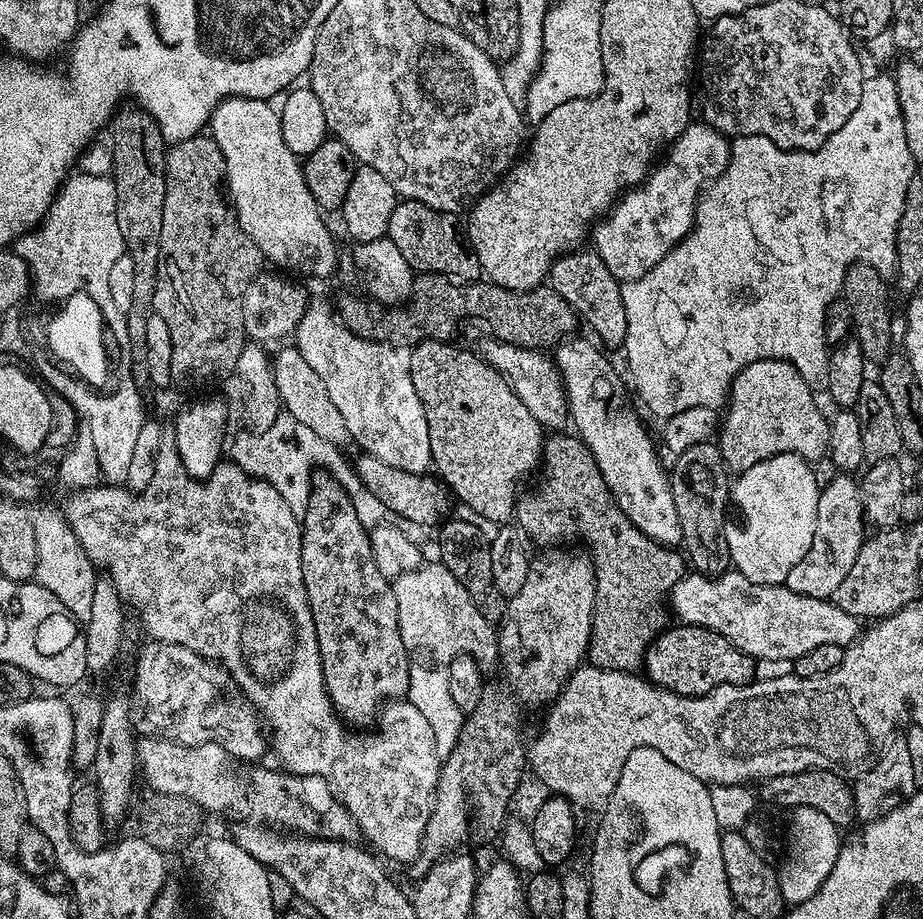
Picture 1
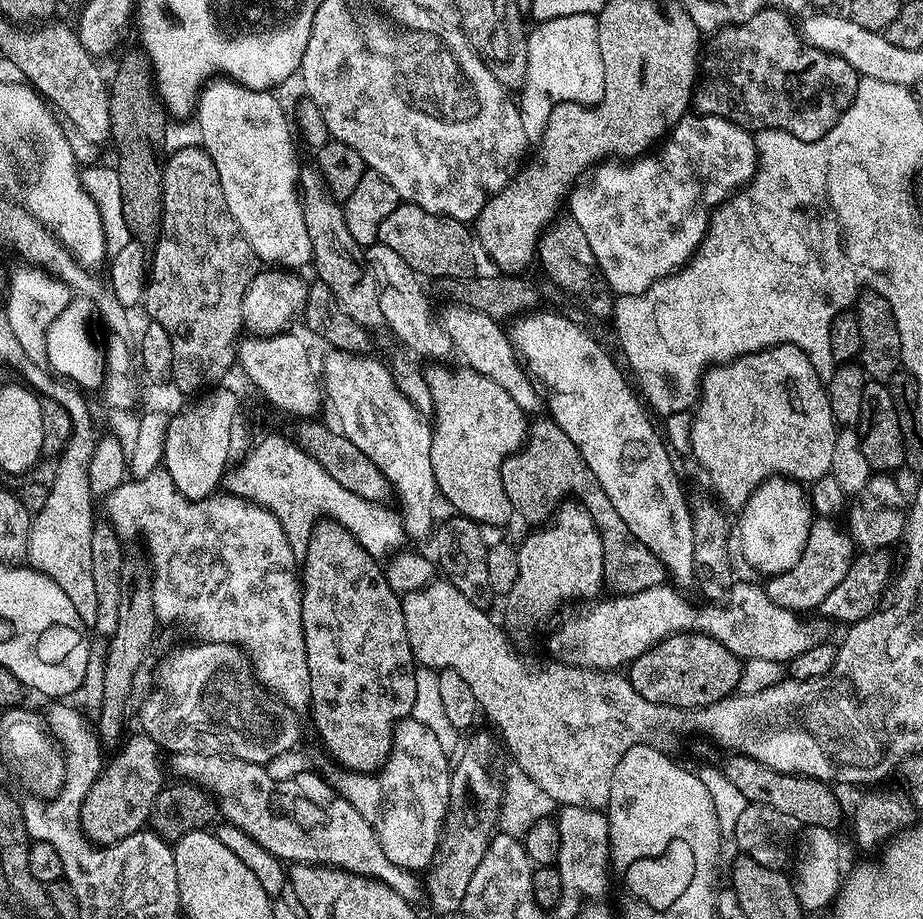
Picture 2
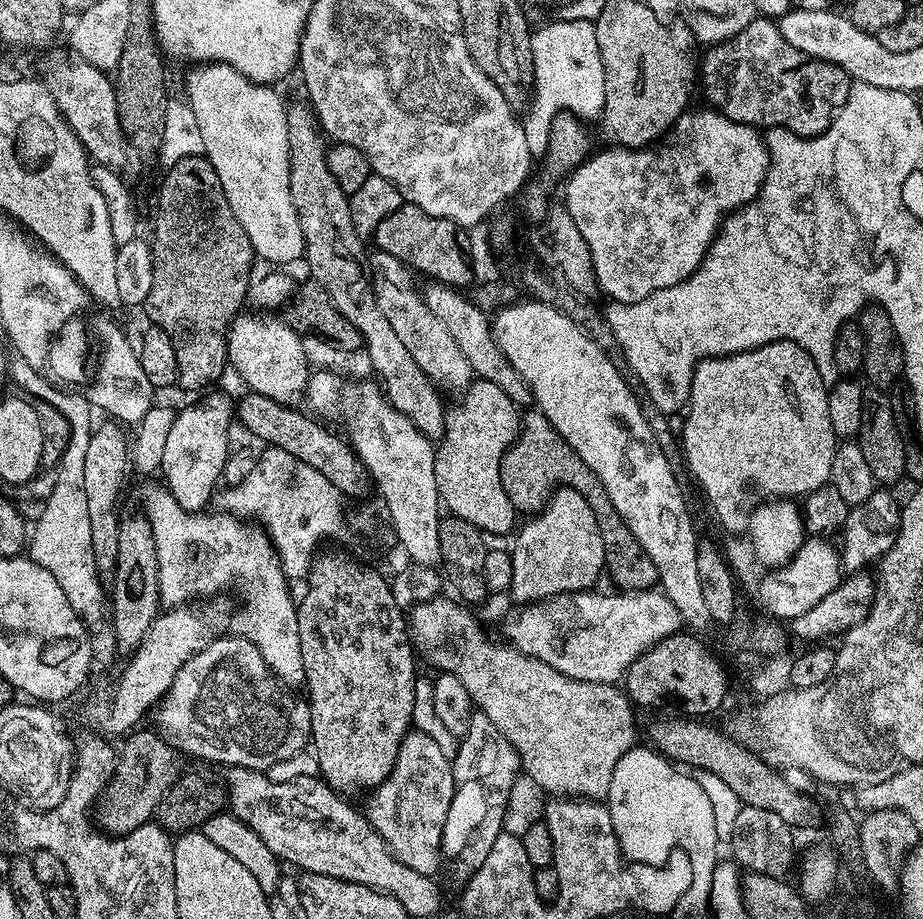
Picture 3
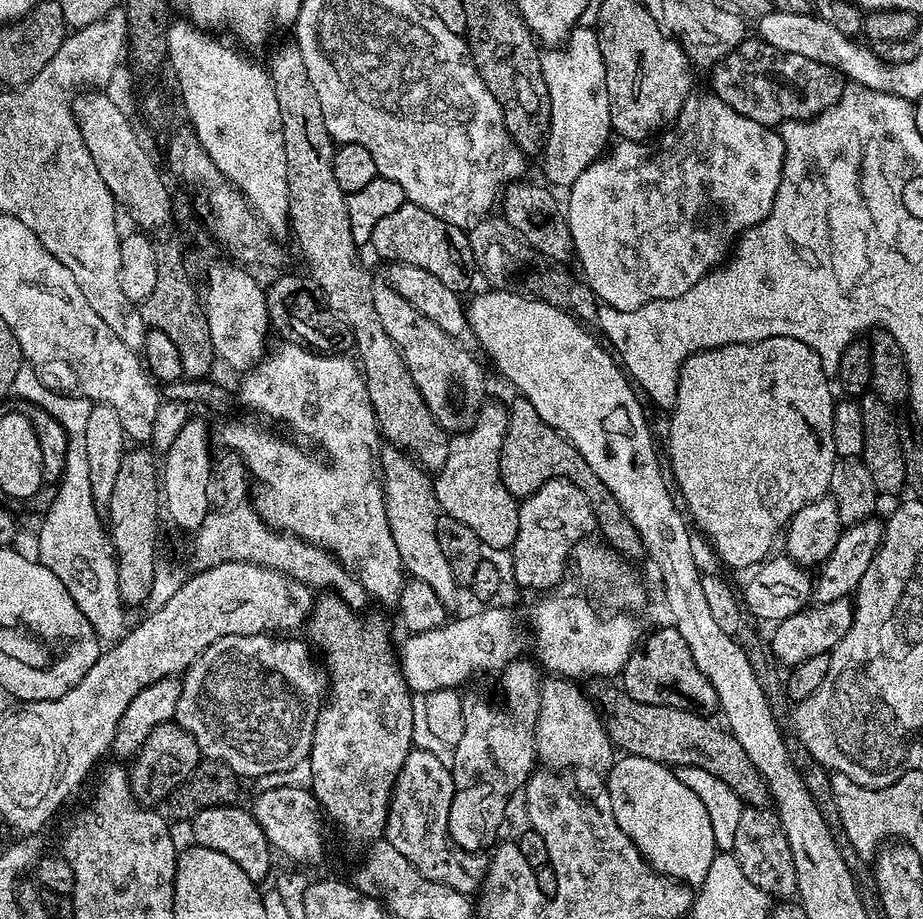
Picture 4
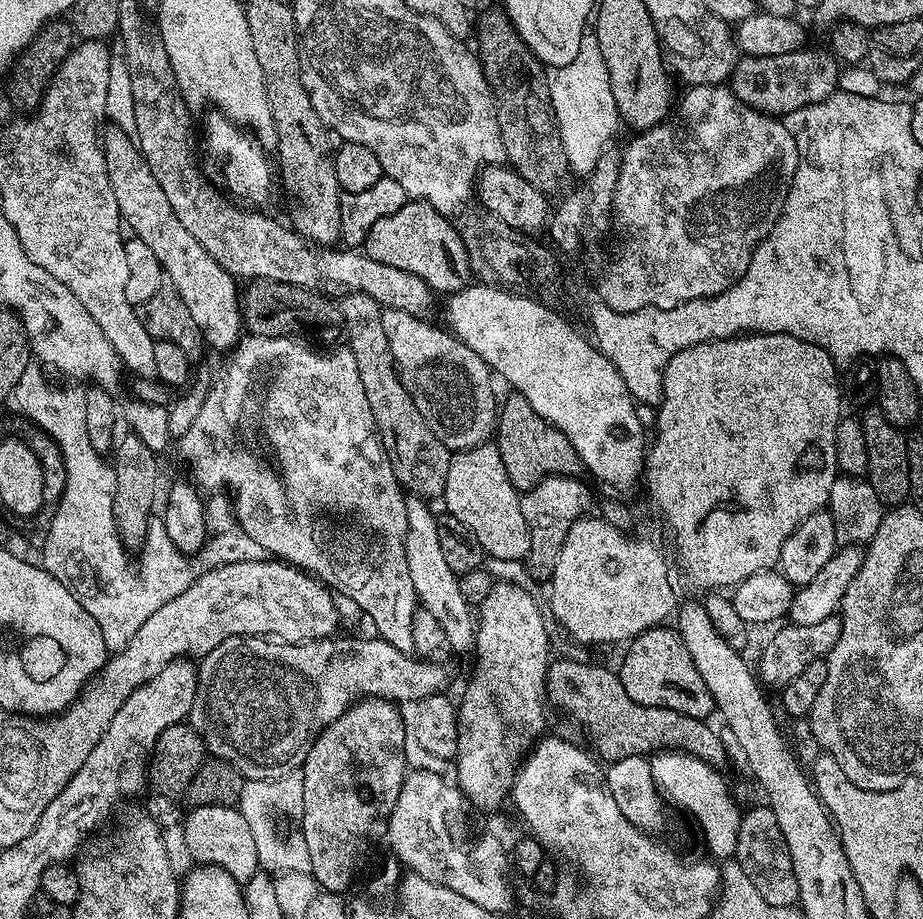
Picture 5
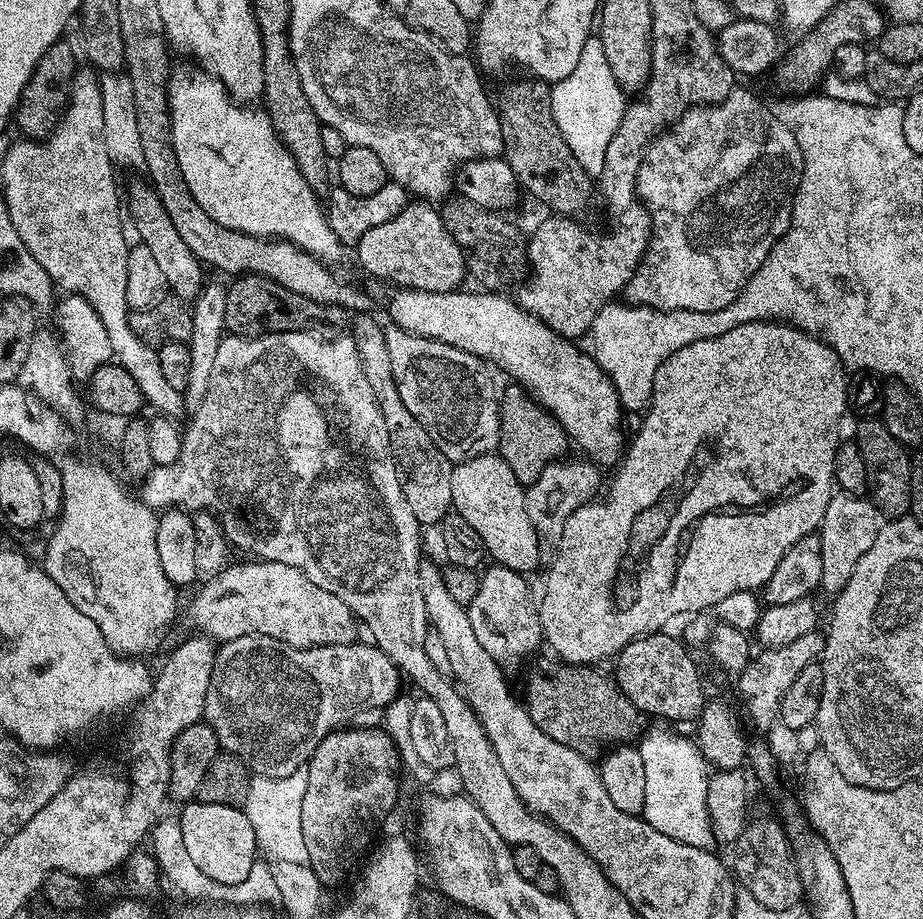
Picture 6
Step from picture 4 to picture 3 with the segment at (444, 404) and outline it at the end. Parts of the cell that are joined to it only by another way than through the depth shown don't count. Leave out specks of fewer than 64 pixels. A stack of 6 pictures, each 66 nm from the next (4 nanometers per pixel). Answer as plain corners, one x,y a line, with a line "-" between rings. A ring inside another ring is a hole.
379,250
373,251
368,258
368,266
372,270
372,289
378,302
378,310
382,310
382,315
386,317
386,322
390,322
394,334
410,350
410,358
419,368
428,375
429,380
435,382
441,389
449,388
455,394
463,393
464,389
472,383
474,373
470,362
458,350
454,338
450,338
446,326
430,314
426,306
421,289
416,288
413,273
394,254
386,254

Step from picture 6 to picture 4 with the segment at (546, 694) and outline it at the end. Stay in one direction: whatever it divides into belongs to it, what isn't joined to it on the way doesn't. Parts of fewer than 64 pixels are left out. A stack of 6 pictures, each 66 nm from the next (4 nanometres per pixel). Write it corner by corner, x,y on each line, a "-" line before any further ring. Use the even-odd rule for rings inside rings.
620,686
602,689
598,704
602,709
602,719
608,729
608,737
621,753
638,758
650,758
654,762
669,765
676,770
701,768
706,770
706,774
714,774
714,778
722,778
722,782
726,782
726,786
730,786
730,790
734,790
734,794
738,794
738,798
743,800
745,805
769,803
768,787
762,774
754,766
746,750
742,750
738,738
734,738
723,723
715,724
712,718
699,712
692,712
689,708
672,708
668,704
638,702
624,693
623,687

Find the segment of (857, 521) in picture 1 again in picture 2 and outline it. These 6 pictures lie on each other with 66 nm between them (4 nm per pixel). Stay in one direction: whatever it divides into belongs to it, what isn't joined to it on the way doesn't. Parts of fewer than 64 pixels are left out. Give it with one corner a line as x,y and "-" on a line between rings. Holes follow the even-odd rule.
832,518
813,519
809,530
808,541
805,542
804,553
800,561
788,572
773,575
766,584
768,597
778,602
783,608
801,610
800,608
819,609
820,603
846,578
848,567
854,559
854,543
852,537
842,527
839,528

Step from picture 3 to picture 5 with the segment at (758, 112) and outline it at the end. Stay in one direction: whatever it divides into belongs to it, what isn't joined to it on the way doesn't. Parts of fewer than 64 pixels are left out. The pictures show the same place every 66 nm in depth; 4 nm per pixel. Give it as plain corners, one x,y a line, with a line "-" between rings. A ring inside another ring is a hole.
744,56
737,59
736,69
732,71
730,77
730,87
732,92
746,106
750,106
759,112
767,112
769,116
783,118
794,110
802,110
802,106
814,106
826,98
830,98
832,93
837,91
840,80
840,72
830,65
824,64
820,56
813,60
808,60
804,68
808,72
820,72
820,80
800,80
797,84
791,84
790,81
784,80
780,84
780,64
779,56

